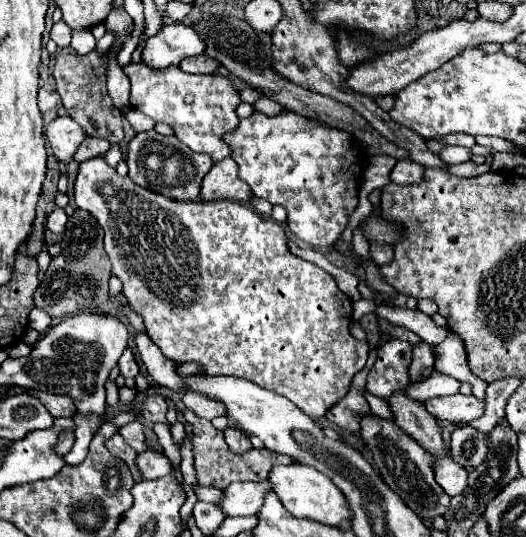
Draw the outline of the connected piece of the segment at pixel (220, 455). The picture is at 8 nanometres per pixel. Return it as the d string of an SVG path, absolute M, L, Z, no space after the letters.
M187 408L183 410L183 416L193 426L193 438L191 438L191 442L193 442L193 466L197 472L197 482L201 486L225 488L233 482L261 482L267 478L269 468L273 464L293 464L295 462L291 456L277 454L269 448L261 448L261 450L253 448L245 454L233 454L223 440L223 432L217 430L209 420L197 416L195 412L189 412Z

